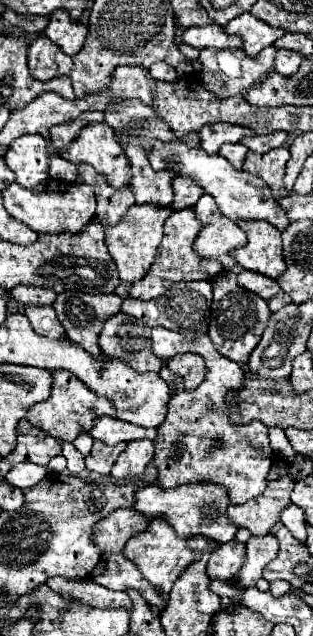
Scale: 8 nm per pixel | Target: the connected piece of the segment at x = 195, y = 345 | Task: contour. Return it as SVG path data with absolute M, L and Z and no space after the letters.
M155 327L153 353L159 359L171 359L179 353L195 353L205 361L205 379L193 391L179 391L169 401L169 413L159 425L155 439L155 465L157 481L163 489L171 489L187 483L219 483L229 489L231 503L245 503L265 491L265 477L273 463L273 451L269 445L267 427L259 421L249 425L233 425L229 419L229 407L225 395L243 387L243 369L217 353L207 335L189 339L177 331Z

